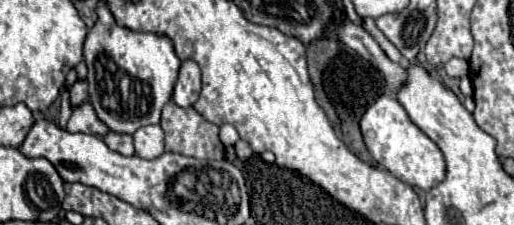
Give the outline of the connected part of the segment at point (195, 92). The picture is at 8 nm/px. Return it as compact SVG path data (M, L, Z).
M184 60L180 66L180 74L178 74L178 82L174 88L174 96L172 100L182 106L188 108L192 106L198 96L200 96L200 68L194 60Z

